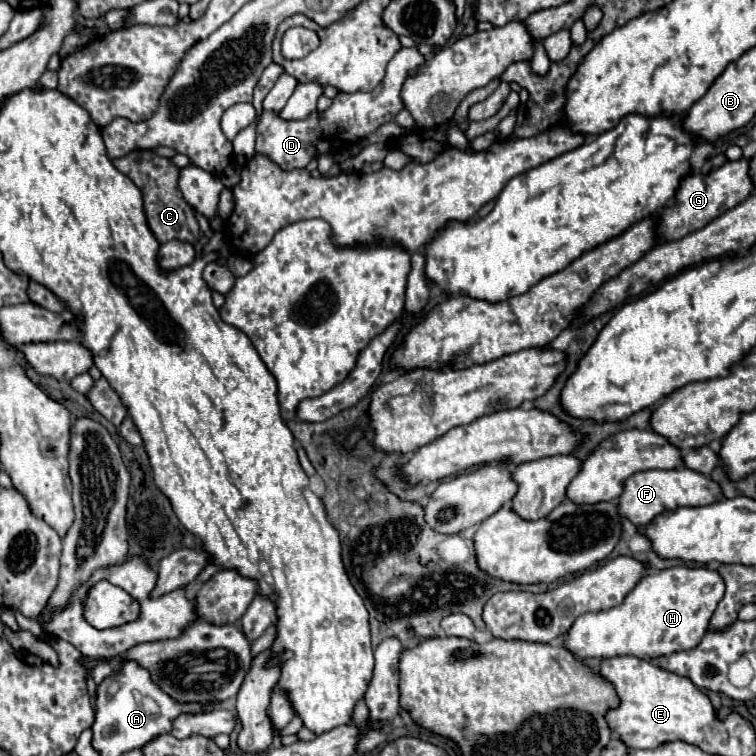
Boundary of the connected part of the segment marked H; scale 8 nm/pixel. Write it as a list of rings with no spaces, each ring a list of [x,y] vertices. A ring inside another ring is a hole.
[[[670,567],[650,571],[642,577],[636,589],[622,605],[580,615],[568,631],[566,647],[576,657],[608,659],[618,655],[632,655],[644,661],[664,657],[676,651],[692,649],[706,633],[710,617],[724,595],[724,581],[718,571],[708,567]]]

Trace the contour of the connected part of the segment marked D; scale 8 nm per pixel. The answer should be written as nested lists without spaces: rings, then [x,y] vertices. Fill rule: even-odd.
[[[400,49],[392,61],[388,63],[386,77],[382,83],[368,93],[338,93],[334,97],[334,103],[330,109],[326,109],[322,115],[318,111],[312,111],[306,119],[286,121],[276,111],[262,111],[258,127],[256,127],[256,153],[272,159],[280,169],[292,171],[292,169],[304,169],[312,159],[320,157],[322,153],[338,153],[346,147],[352,147],[372,135],[380,125],[392,121],[398,111],[404,109],[402,101],[402,87],[408,77],[412,77],[418,67],[424,65],[424,57],[412,49]]]

